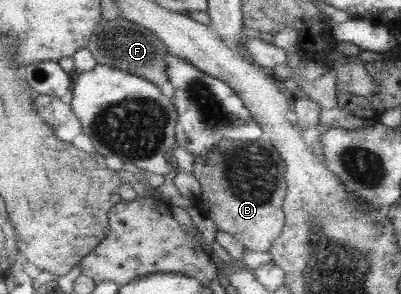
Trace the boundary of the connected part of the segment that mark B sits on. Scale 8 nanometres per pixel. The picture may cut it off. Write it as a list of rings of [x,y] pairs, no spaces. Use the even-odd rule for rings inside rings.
[[[264,136],[255,142],[237,142],[237,140],[221,140],[207,156],[195,158],[194,175],[203,187],[202,198],[195,204],[205,216],[210,218],[218,230],[225,231],[235,237],[247,249],[259,252],[270,252],[275,240],[281,236],[285,228],[286,211],[283,200],[287,197],[287,163],[281,157],[278,148],[271,138]]]

